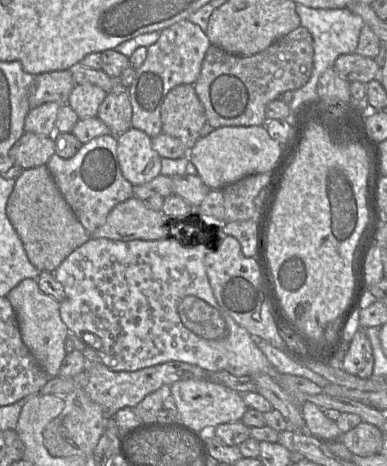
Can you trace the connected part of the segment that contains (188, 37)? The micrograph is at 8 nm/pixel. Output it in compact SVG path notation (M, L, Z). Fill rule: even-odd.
M187 19L160 31L158 40L147 48L146 59L135 71L134 80L128 88L132 106L132 128L145 132L151 138L162 133L160 109L166 94L181 84L194 85L210 45L209 39L200 27Z

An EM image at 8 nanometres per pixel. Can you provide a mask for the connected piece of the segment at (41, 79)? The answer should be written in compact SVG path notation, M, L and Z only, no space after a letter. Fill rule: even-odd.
M70 70L46 72L35 76L33 93L29 97L31 109L46 102L67 104L69 95L77 84Z

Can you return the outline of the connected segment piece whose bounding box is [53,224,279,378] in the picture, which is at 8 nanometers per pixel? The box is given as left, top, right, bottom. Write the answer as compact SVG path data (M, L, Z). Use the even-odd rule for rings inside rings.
M191 224L184 227L176 227L175 229L176 231L171 229L170 237L160 240L118 241L107 238L90 238L83 245L76 248L53 272L55 279L60 282L64 288L64 299L59 302L59 312L62 321L70 331L70 334L75 334L82 342L84 334L93 333L96 335L99 338L99 342L93 338L89 338L89 346L87 344L86 346L97 354L99 362L113 371L136 371L169 361L180 361L197 365L209 371L227 371L234 376L264 373L271 378L277 378L279 374L278 371L258 348L251 334L244 327L237 324L217 303L204 265L204 257L208 253L208 247L203 245L203 243L194 247L188 246L194 243L201 243L201 238L204 236L206 238L206 235L201 233L200 230L193 230Z

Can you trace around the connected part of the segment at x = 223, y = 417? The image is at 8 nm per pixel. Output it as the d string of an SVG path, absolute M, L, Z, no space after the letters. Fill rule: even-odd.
M181 380L170 385L171 394L180 413L180 424L201 432L210 432L220 424L240 421L248 409L242 395L226 386L203 380Z

